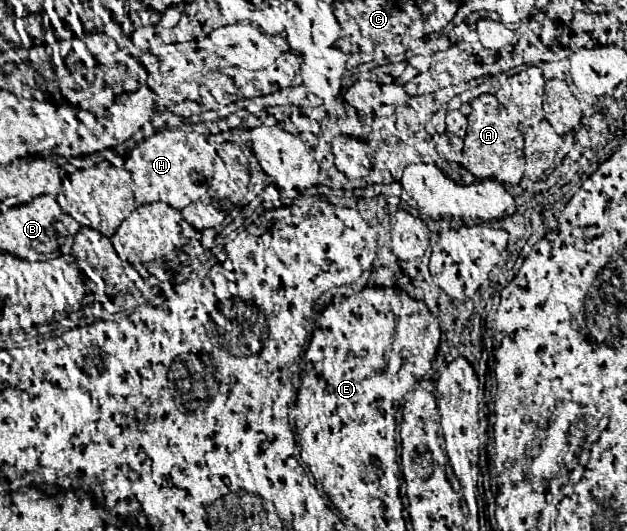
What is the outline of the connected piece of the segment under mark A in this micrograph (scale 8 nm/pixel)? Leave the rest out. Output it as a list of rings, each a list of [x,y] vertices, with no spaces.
[[[480,95],[470,103],[472,111],[466,117],[466,139],[460,157],[460,165],[474,177],[496,179],[498,183],[518,185],[524,175],[524,137],[518,127],[506,119],[506,111],[500,107],[494,95]]]

